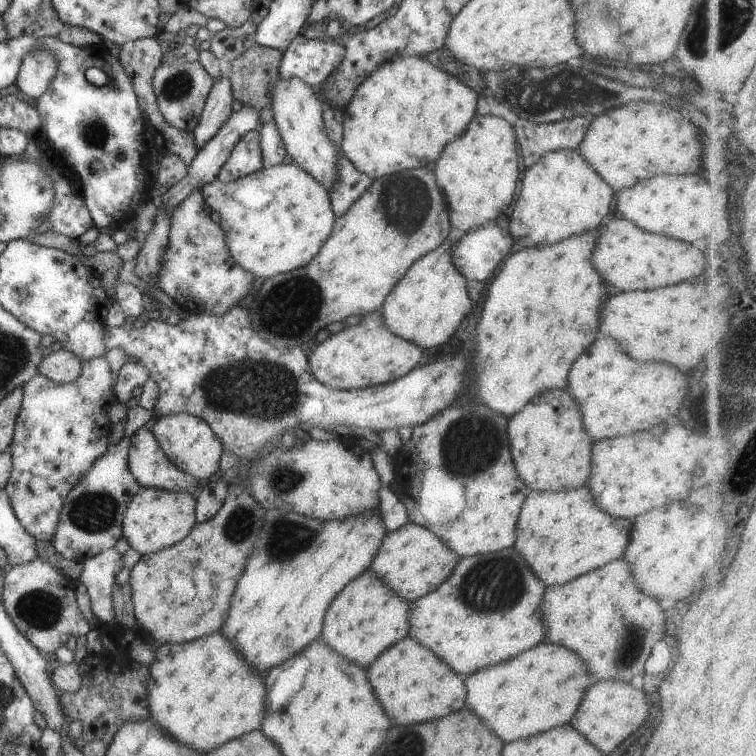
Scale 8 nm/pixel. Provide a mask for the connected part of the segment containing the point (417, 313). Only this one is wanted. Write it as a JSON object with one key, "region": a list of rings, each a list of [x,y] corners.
{"region":[[[451,228],[448,236],[439,243],[439,246],[433,250],[427,251],[423,256],[415,259],[415,262],[403,273],[403,276],[395,283],[395,286],[386,294],[381,310],[387,328],[397,336],[414,342],[427,352],[427,348],[435,348],[441,342],[445,342],[453,332],[457,331],[461,320],[467,318],[469,308],[473,306],[473,302],[467,295],[467,279],[455,268],[452,261],[451,249],[454,240],[460,238],[465,233],[459,233]]]}

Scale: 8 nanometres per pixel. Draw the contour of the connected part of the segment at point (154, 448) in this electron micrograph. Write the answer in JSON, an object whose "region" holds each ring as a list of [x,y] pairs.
{"region":[[[148,426],[138,428],[129,438],[127,466],[141,487],[197,493],[199,480],[180,471],[163,454]]]}

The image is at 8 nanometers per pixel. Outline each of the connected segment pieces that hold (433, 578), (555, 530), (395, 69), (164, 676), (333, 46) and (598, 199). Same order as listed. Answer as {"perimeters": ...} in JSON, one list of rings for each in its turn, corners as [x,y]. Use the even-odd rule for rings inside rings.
{"perimeters":[[[[408,520],[394,531],[386,531],[369,570],[410,603],[437,588],[451,575],[459,559],[460,556],[448,549],[435,533]]],[[[587,486],[565,492],[531,492],[520,506],[512,546],[545,586],[560,585],[607,564],[613,558],[621,558],[631,525],[631,519],[601,512]]],[[[392,56],[361,81],[343,108],[339,150],[360,173],[372,180],[423,167],[427,162],[435,161],[441,149],[465,130],[467,123],[476,114],[477,97],[475,90],[461,83],[452,73],[440,70],[421,56]]],[[[219,631],[182,643],[163,643],[148,667],[148,707],[153,719],[170,737],[207,754],[223,742],[257,730],[265,716],[263,675],[254,671]]],[[[299,34],[284,48],[278,73],[280,79],[299,78],[316,88],[331,70],[341,64],[343,58],[344,46],[337,40],[329,36],[307,39]]],[[[577,149],[546,152],[524,172],[519,197],[513,203],[508,231],[515,248],[551,244],[593,230],[609,212],[613,189],[593,170]]]]}

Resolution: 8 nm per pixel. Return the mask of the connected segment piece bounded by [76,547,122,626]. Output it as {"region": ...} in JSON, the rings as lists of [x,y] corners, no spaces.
{"region":[[[108,548],[99,554],[84,558],[76,583],[86,588],[91,614],[101,620],[101,624],[113,624],[111,612],[111,588],[115,575],[121,570],[121,555]]]}

